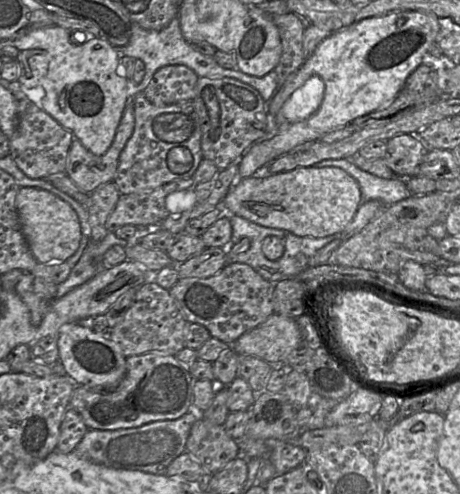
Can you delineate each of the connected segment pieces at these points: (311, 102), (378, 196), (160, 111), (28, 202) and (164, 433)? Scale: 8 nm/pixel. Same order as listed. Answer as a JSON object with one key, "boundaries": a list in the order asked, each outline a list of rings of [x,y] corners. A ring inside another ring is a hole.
{"boundaries":[[[[318,76],[310,77],[296,89],[278,112],[278,129],[281,123],[301,122],[316,113],[322,103],[324,89],[324,83]]],[[[350,158],[324,160],[313,166],[337,167],[346,171],[357,181],[363,201],[377,200],[383,206],[389,206],[412,196],[407,189],[405,179],[400,177],[380,178],[361,170]]],[[[143,92],[133,100],[135,127],[121,153],[114,179],[121,195],[129,195],[191,178],[204,159],[201,148],[200,118],[194,101],[180,101],[158,107],[149,102]]],[[[23,187],[16,196],[16,208],[23,235],[39,263],[64,262],[74,255],[82,239],[75,210],[53,193],[35,187]]],[[[191,403],[187,413],[178,419],[153,421],[141,426],[117,430],[88,429],[72,452],[111,468],[166,475],[170,463],[186,452],[186,442],[191,427],[197,420],[202,419],[203,412]]]]}

